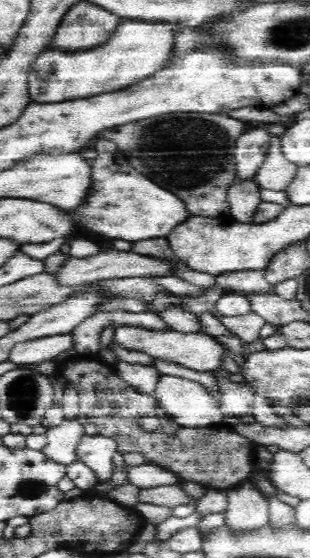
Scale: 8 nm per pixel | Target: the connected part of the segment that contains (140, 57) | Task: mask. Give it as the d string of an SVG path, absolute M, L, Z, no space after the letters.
M125 19L104 45L86 51L66 51L53 47L38 56L30 69L28 90L31 102L57 103L70 99L93 97L120 90L152 76L168 65L176 24L164 21Z

